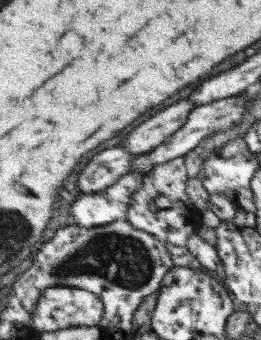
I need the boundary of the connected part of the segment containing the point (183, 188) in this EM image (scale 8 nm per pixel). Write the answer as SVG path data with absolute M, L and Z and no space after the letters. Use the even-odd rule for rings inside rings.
M183 157L156 166L151 173L147 173L145 181L133 195L127 220L135 228L154 234L159 240L166 242L170 247L174 266L202 268L201 261L189 250L189 237L203 226L201 209L191 200L187 190L189 178Z

